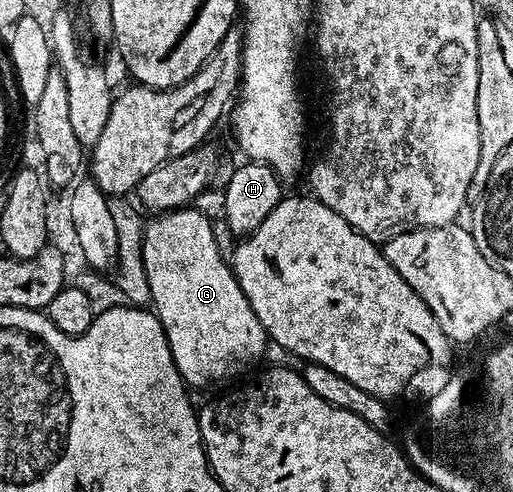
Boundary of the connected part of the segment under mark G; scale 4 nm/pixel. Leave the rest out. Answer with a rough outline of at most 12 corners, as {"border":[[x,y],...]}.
{"border":[[210,220],[146,225],[154,313],[194,389],[269,339]]}

